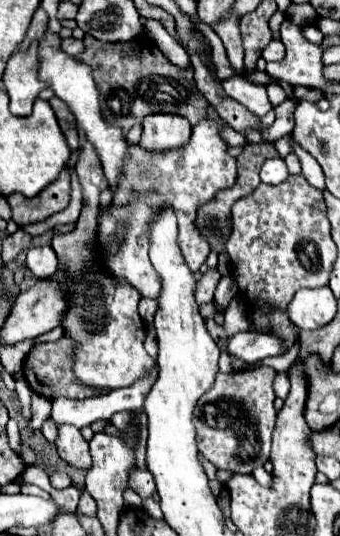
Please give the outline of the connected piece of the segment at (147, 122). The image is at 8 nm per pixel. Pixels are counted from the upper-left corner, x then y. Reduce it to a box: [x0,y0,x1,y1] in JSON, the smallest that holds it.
[139,113,191,151]

